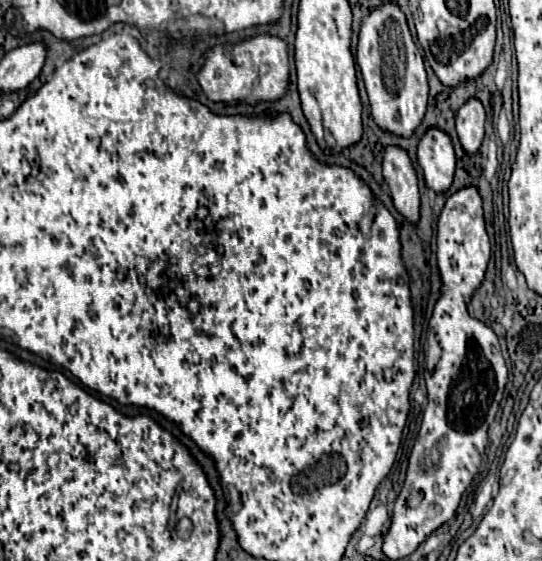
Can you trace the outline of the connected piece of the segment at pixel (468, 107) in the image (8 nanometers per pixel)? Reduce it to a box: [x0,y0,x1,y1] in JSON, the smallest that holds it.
[457,98,485,152]

